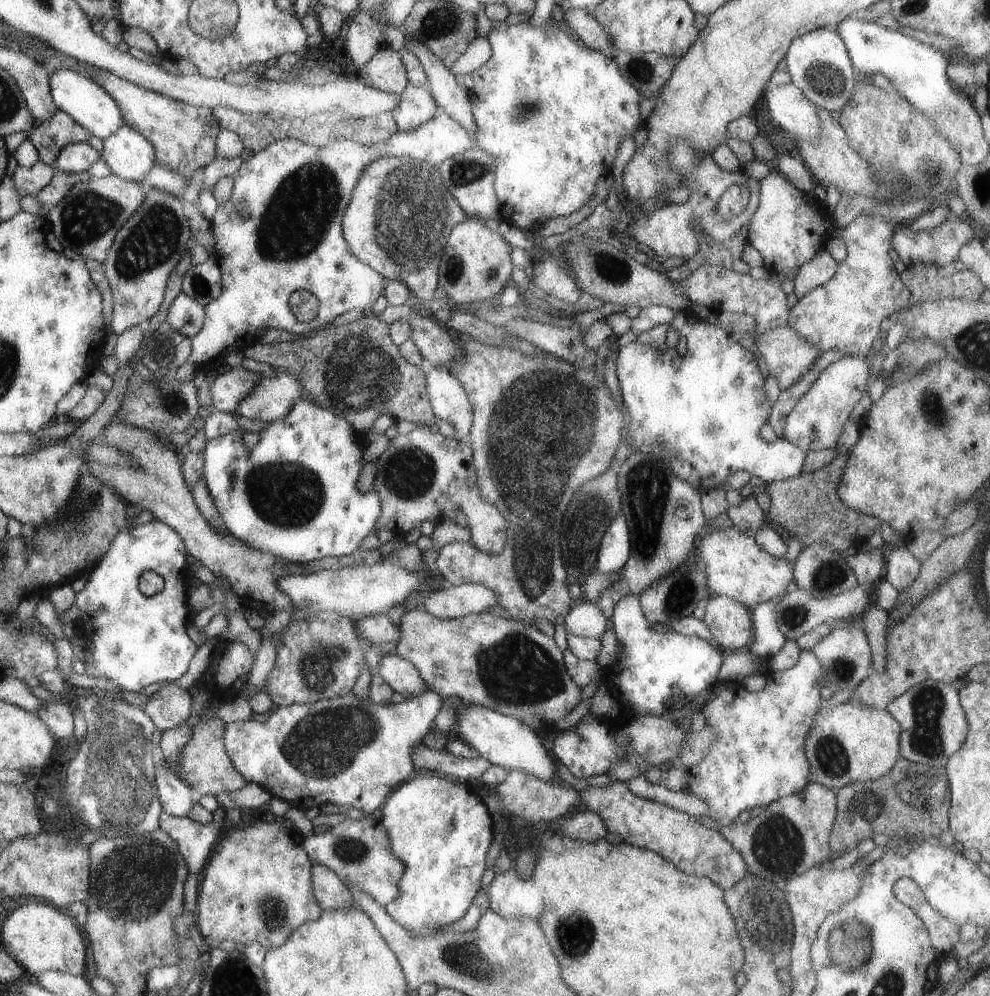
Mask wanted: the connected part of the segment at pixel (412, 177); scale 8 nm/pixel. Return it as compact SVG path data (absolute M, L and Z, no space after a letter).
M408 157L375 160L366 168L354 187L341 222L343 237L350 252L388 281L403 282L424 304L436 298L439 262L450 231L466 220L467 214L450 194L437 167Z

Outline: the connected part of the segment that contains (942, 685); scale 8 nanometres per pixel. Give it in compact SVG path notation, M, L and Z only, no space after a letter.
M923 680L895 698L885 709L901 726L900 757L910 762L944 769L946 761L965 741L967 718L960 704L958 690L949 683Z

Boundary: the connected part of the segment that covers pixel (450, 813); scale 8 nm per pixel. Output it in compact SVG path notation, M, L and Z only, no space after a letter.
M416 776L412 780L405 780L404 784L400 784L394 789L387 799L380 806L379 816L383 827L386 829L388 839L388 850L391 855L396 856L403 862L405 871L402 873L401 879L398 881L398 896L385 906L387 913L395 920L396 923L401 924L404 928L410 931L413 937L423 937L434 935L438 931L442 931L450 923L460 920L474 900L474 897L479 893L480 881L484 871L486 870L486 853L490 850L493 837L493 822L490 817L490 812L484 803L483 798L478 793L470 790L470 786L465 786L465 782L453 782L442 776Z

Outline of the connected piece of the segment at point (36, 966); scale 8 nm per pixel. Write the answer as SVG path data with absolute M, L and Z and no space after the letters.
M29 902L13 910L2 924L1 940L24 968L28 978L34 979L47 970L85 975L86 946L77 920L64 914L63 910L51 903Z

